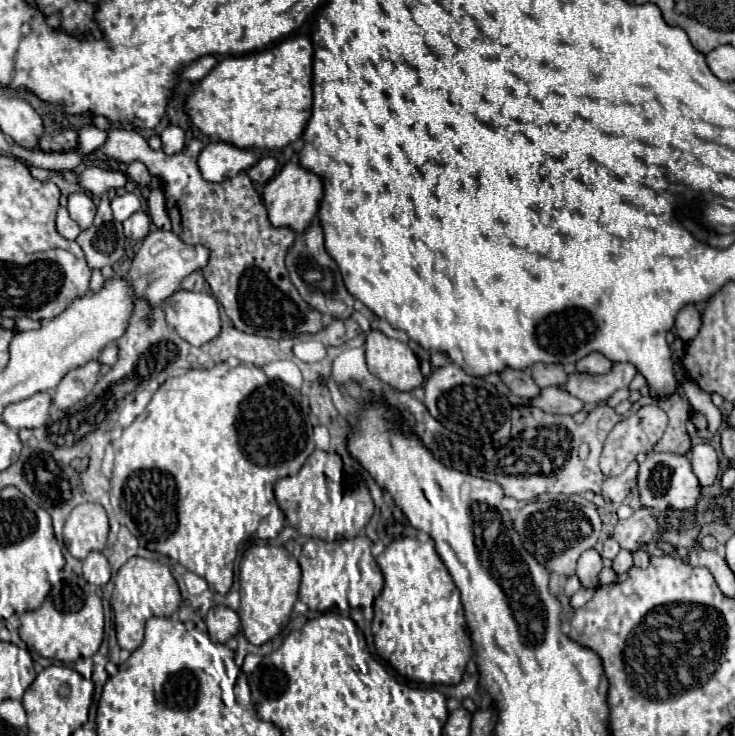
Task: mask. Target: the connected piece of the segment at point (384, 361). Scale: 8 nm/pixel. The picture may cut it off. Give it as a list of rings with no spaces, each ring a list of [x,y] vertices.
[[[370,330],[366,336],[366,364],[374,376],[396,390],[410,392],[424,384],[418,358],[410,346],[380,330]]]

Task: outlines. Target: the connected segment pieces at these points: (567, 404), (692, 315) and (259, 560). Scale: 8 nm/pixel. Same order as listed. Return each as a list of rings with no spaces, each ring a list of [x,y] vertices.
[[[544,388],[538,398],[532,400],[532,404],[544,412],[550,414],[576,414],[584,410],[584,402],[578,400],[576,396],[568,394],[562,388]]]
[[[684,306],[676,318],[676,334],[684,340],[684,342],[690,342],[698,330],[702,326],[702,318],[700,318],[700,312],[696,306]]]
[[[253,544],[240,561],[239,582],[240,592],[230,589],[226,602],[240,616],[240,624],[248,642],[260,646],[278,636],[290,622],[290,612],[298,600],[300,586],[298,560],[284,546]]]

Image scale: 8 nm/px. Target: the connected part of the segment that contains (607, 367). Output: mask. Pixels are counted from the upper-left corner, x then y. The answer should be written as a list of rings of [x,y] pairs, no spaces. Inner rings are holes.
[[[598,352],[588,354],[586,358],[582,358],[576,364],[578,372],[584,372],[584,374],[608,374],[612,370],[612,366],[614,366],[614,362],[608,360],[604,354],[598,354]]]

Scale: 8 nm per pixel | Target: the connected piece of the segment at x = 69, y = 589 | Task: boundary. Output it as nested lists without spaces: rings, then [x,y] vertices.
[[[82,576],[62,580],[62,586],[50,590],[48,598],[38,610],[24,612],[20,616],[20,638],[28,648],[34,648],[44,658],[56,658],[60,662],[76,662],[78,658],[94,656],[102,644],[104,634],[104,612],[102,600],[96,588],[90,586]]]

